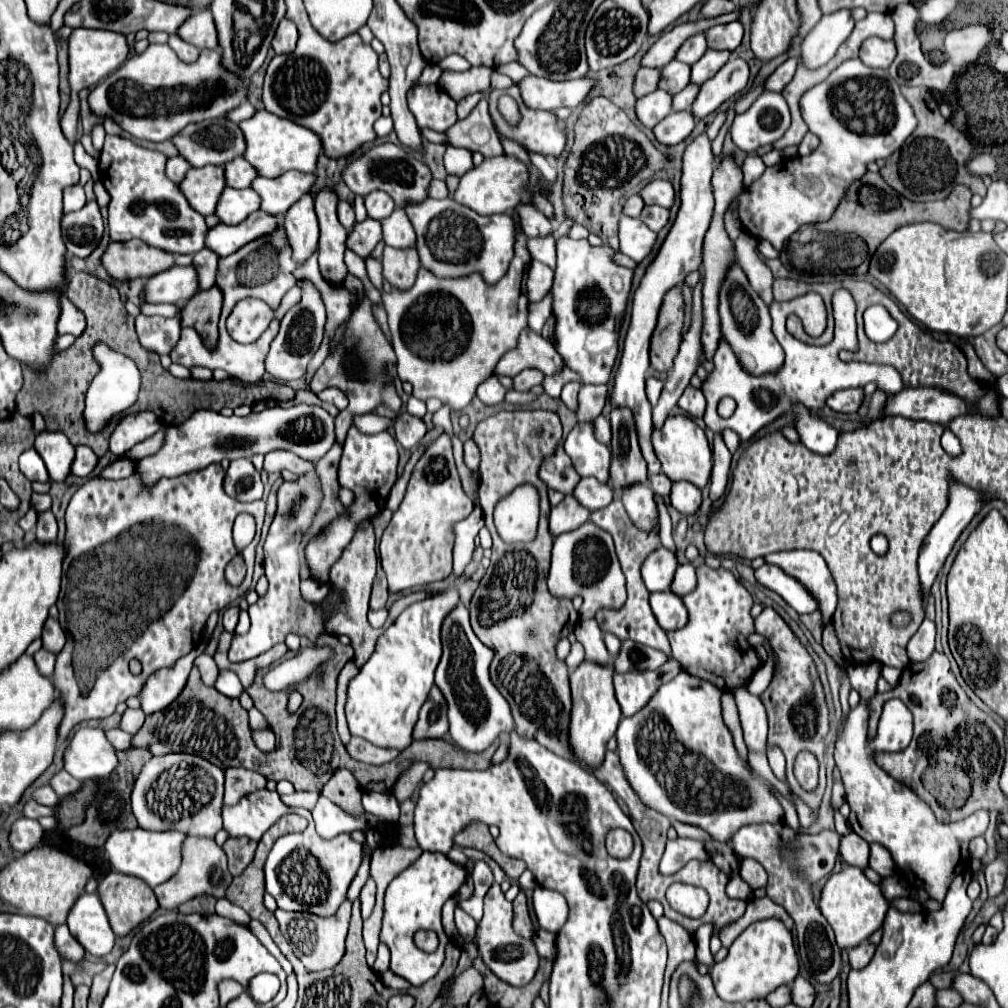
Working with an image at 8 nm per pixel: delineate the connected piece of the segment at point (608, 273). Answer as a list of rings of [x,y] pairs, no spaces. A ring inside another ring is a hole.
[[[569,234],[557,240],[557,268],[553,284],[553,318],[555,318],[555,342],[557,352],[565,360],[565,366],[581,374],[583,384],[607,384],[619,352],[619,322],[627,310],[629,292],[633,286],[633,270],[615,262],[615,250],[611,246],[591,246],[587,240],[573,240]],[[617,328],[617,350],[613,350],[611,336]]]

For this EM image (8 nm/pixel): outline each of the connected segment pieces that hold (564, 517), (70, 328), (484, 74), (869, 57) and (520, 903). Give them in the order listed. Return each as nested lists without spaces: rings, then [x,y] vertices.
[[[565,496],[557,506],[551,508],[551,516],[549,516],[549,528],[553,532],[553,536],[559,536],[563,532],[575,530],[577,526],[585,524],[589,520],[589,510],[585,510],[577,498]]]
[[[67,296],[61,298],[61,316],[57,322],[57,330],[59,334],[73,334],[73,336],[79,336],[85,330],[83,314],[73,304],[69,304]]]
[[[477,66],[471,68],[467,72],[453,72],[453,70],[443,70],[441,78],[439,78],[439,86],[455,100],[463,100],[465,96],[479,92],[479,90],[487,90],[489,88],[489,76],[491,76],[491,68],[487,66]]]
[[[869,38],[861,44],[859,58],[871,68],[889,68],[895,60],[895,42],[893,40],[881,40],[881,38]]]
[[[519,894],[513,900],[515,906],[515,918],[513,918],[513,928],[523,936],[523,938],[531,938],[535,934],[535,926],[529,914],[529,906],[527,906],[527,896]]]

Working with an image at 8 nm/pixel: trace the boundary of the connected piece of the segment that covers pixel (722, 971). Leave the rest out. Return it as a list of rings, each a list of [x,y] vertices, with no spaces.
[[[777,918],[753,922],[739,938],[731,944],[725,960],[717,962],[711,970],[717,994],[727,1002],[747,1002],[755,998],[765,998],[775,988],[791,984],[799,974],[799,960],[793,946],[793,936],[785,930],[783,922]]]

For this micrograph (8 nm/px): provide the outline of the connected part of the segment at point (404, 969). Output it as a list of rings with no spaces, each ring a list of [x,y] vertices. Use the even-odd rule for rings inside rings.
[[[423,852],[413,866],[405,868],[385,892],[385,912],[383,924],[379,932],[379,940],[391,950],[391,972],[409,980],[413,986],[423,986],[423,982],[431,980],[445,960],[445,944],[449,942],[443,924],[441,924],[441,908],[443,904],[457,896],[459,888],[467,882],[467,868],[451,862],[445,854]],[[417,930],[433,930],[439,936],[439,946],[435,952],[423,952],[415,946],[413,936]]]

